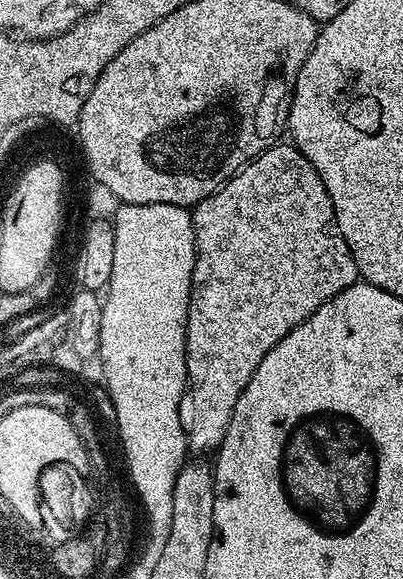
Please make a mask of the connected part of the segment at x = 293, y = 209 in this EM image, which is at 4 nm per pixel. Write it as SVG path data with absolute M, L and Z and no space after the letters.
M276 144L252 158L221 189L193 208L195 267L185 336L187 389L179 405L179 419L188 447L199 456L206 450L218 451L229 420L233 420L233 408L237 408L241 392L257 372L257 364L297 324L309 320L321 304L333 300L337 292L345 292L359 278L353 252L349 252L349 244L337 228L333 200L325 192L317 168L296 146L286 145Z

